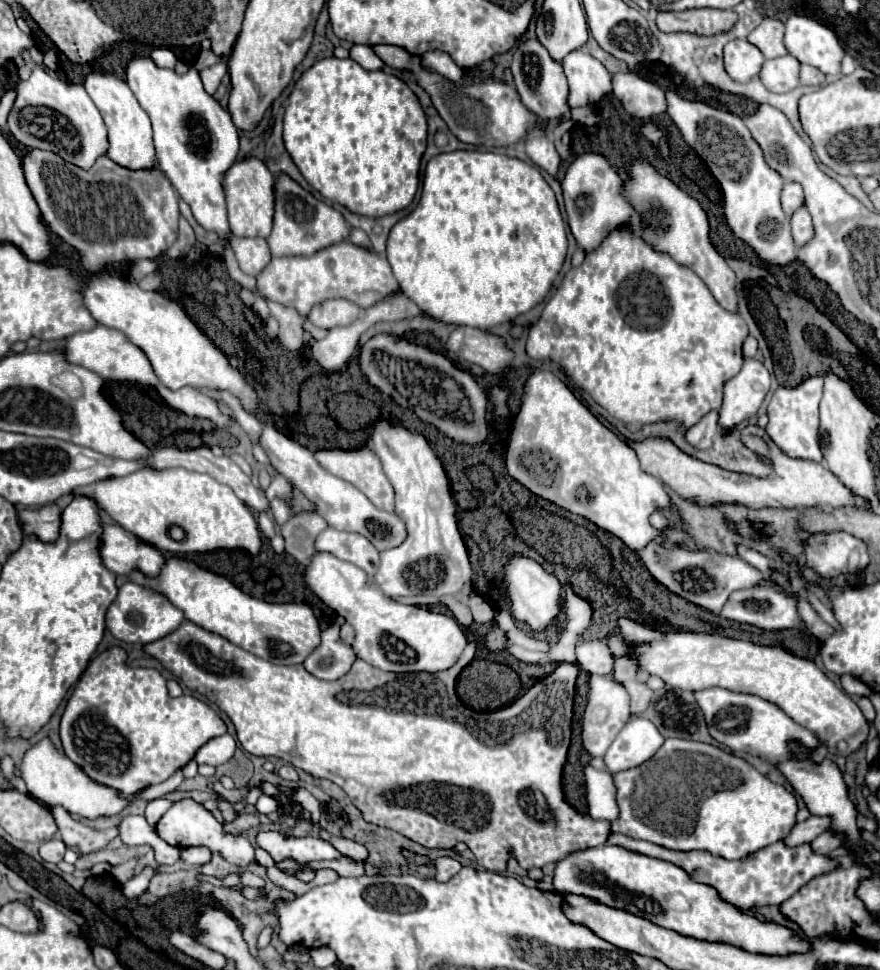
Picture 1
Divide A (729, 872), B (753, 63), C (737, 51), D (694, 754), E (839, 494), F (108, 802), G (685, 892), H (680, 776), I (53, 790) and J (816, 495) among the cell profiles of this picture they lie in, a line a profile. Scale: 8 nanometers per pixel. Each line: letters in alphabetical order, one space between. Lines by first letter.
A
B C
D H
E J
F I
G

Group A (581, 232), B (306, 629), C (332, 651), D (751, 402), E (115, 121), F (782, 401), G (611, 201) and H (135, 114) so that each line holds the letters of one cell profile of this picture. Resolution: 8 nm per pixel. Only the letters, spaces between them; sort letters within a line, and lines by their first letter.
A G
B
C
D
E H
F

